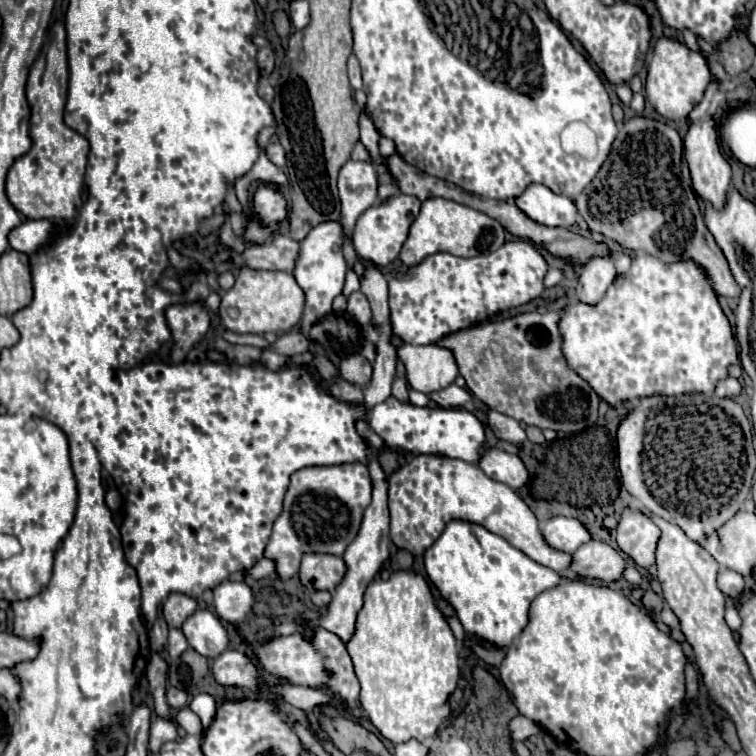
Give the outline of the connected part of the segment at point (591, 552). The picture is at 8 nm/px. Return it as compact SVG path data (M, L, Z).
M588 541L572 553L572 565L568 569L578 577L592 577L610 583L622 579L624 559L604 541Z

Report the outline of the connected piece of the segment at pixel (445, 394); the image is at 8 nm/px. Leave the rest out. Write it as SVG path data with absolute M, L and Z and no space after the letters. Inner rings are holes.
M448 385L442 391L436 391L430 395L432 401L436 401L440 407L464 407L466 403L472 401L470 391L458 387L458 385Z

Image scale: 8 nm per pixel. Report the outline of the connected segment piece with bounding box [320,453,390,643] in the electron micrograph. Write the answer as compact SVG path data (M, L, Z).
M374 453L368 461L368 473L370 473L370 479L372 479L372 503L364 511L364 521L362 521L362 527L360 527L356 539L348 545L348 549L344 553L344 563L346 563L348 571L342 579L342 583L336 589L336 595L334 595L330 607L328 607L328 613L320 619L320 627L336 633L344 643L354 633L354 621L356 621L356 615L362 607L366 587L370 585L370 581L374 579L374 575L380 571L380 567L384 565L384 561L390 555L390 537L388 537L390 517L388 517L388 505L386 505L388 481L386 481L386 473L382 471Z

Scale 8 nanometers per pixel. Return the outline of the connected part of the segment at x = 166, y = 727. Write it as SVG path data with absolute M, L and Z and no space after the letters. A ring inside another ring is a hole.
M154 717L152 719L152 727L150 727L150 751L158 753L160 747L168 741L176 741L178 739L178 731L176 725L172 721L166 721L162 717Z

